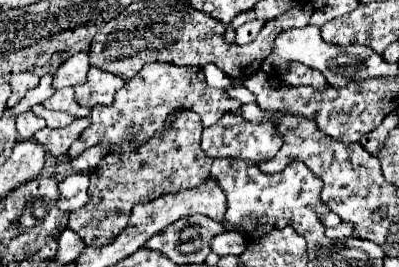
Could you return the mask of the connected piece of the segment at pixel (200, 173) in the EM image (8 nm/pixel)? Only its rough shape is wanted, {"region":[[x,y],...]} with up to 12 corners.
{"region":[[200,115],[104,155],[68,227],[102,247],[134,205],[204,183]]}

